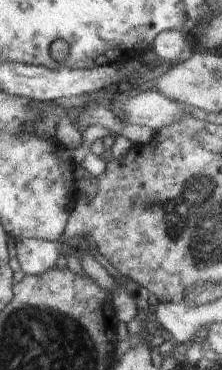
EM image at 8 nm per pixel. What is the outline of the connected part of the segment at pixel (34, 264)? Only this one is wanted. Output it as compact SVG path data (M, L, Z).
M24 237L16 242L16 257L25 275L40 275L55 267L60 245L57 241Z

